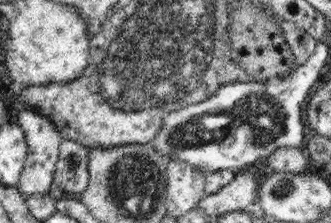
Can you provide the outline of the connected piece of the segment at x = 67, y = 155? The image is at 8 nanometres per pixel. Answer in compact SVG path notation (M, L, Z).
M74 140L63 141L55 170L55 185L66 193L81 195L86 193L90 186L91 151Z

